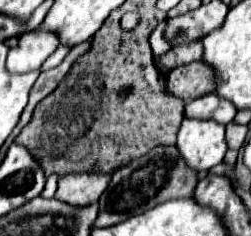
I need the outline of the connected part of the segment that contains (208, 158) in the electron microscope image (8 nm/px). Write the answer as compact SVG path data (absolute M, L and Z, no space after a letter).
M183 119L177 133L177 151L189 169L209 171L223 161L227 151L225 127L215 121Z

